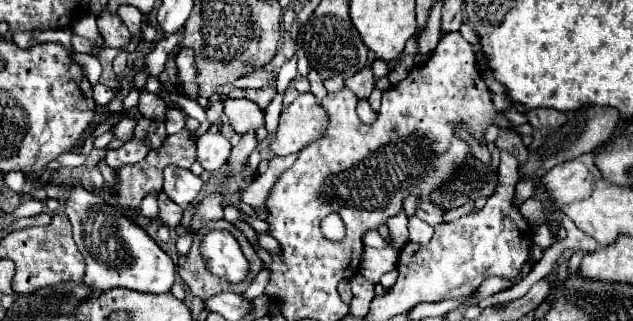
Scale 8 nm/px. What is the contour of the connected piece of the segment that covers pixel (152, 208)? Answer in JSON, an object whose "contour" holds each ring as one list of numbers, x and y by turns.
{"contour":[[148,193,148,195,142,199,140,211,142,211,144,217,156,217,156,215,158,215,158,203,156,203,158,195,160,195,160,193]]}

